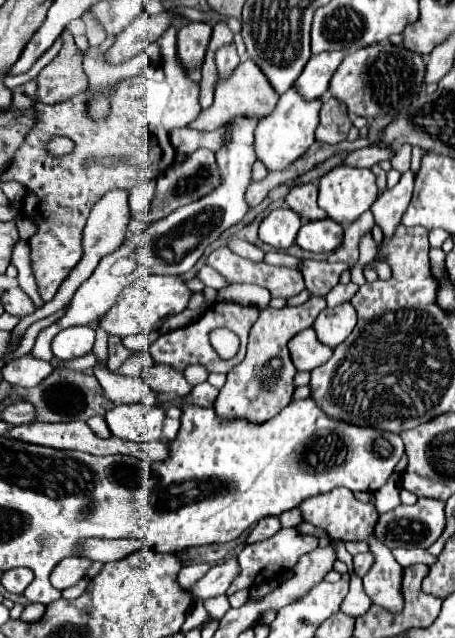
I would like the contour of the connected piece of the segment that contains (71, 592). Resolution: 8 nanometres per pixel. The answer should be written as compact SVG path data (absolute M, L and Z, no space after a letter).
M83 577L79 583L75 583L73 587L69 587L69 589L65 589L61 595L63 595L63 599L77 599L83 591L85 591L85 587L87 587L87 583L89 583L89 579L87 577Z

